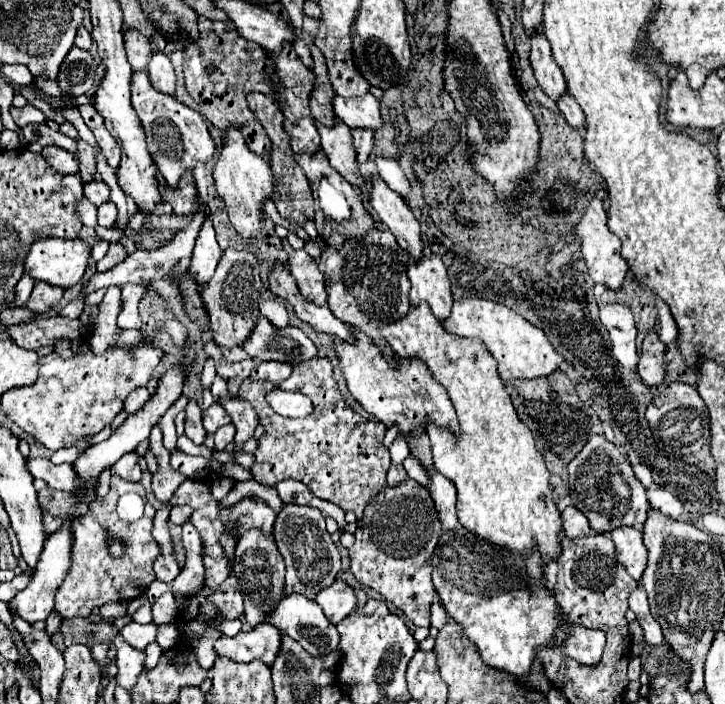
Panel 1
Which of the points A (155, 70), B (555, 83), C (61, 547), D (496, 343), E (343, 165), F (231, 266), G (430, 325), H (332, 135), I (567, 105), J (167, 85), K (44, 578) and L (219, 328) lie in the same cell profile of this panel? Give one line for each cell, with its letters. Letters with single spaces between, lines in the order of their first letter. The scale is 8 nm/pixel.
A J
B
C K
D
E H
F L
G
I

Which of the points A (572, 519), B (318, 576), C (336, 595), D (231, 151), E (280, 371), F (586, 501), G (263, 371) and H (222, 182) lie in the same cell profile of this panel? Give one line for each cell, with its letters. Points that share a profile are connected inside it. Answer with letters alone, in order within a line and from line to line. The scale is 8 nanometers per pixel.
A
B
C
D H
E G
F

